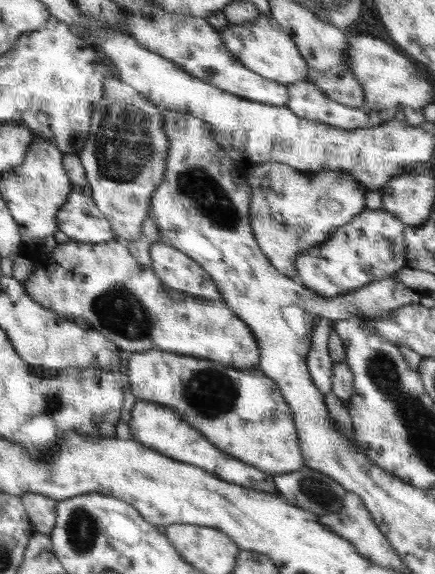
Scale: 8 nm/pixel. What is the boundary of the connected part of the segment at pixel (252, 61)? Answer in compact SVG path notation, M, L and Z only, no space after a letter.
M269 16L260 17L250 25L234 25L228 23L220 31L223 44L233 57L237 58L250 71L258 73L265 79L287 87L296 81L303 81L308 75L308 67L293 39Z

